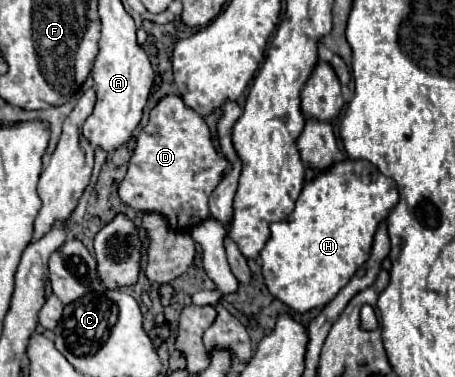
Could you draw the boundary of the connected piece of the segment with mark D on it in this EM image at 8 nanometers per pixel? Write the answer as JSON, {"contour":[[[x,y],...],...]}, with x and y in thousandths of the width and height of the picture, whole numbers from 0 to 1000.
{"contour":[[[369,249],[330,292],[325,329],[303,355],[299,393],[281,430],[281,456],[259,499],[259,520],[277,546],[286,546],[295,557],[356,568],[382,615],[409,621],[431,594],[440,594],[457,578],[457,525],[462,525],[466,504],[492,472],[497,451],[505,451],[505,446],[510,446],[510,430],[475,398],[462,340],[448,324],[448,313],[435,308],[426,292],[409,286],[396,255]]]}

